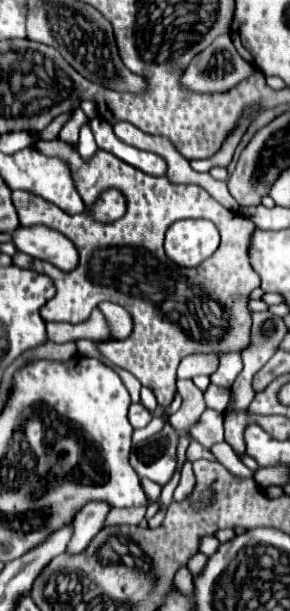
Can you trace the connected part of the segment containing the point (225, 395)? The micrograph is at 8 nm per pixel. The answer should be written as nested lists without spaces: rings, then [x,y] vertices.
[[[210,385],[204,391],[204,401],[206,401],[206,407],[216,409],[216,411],[222,413],[226,409],[228,401],[230,401],[230,391],[222,389],[222,387],[216,387],[216,385]]]

